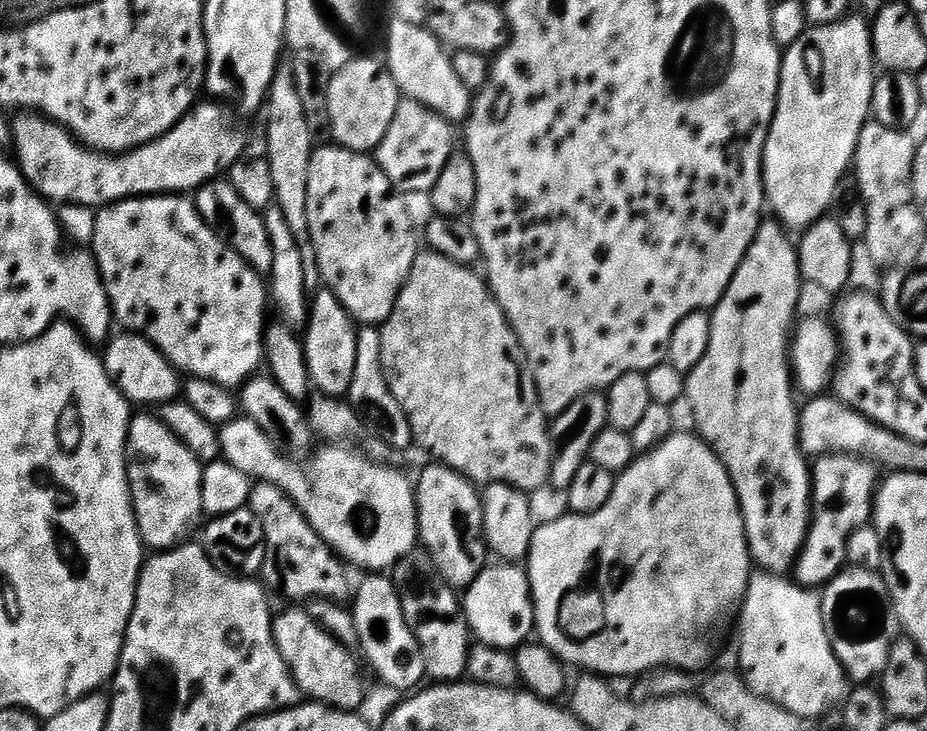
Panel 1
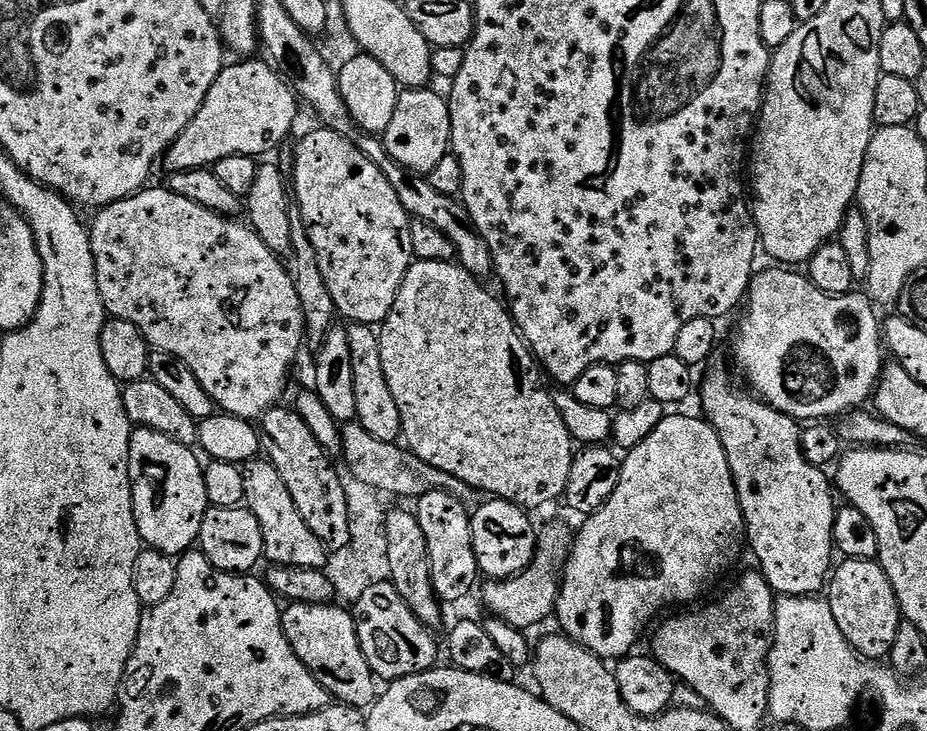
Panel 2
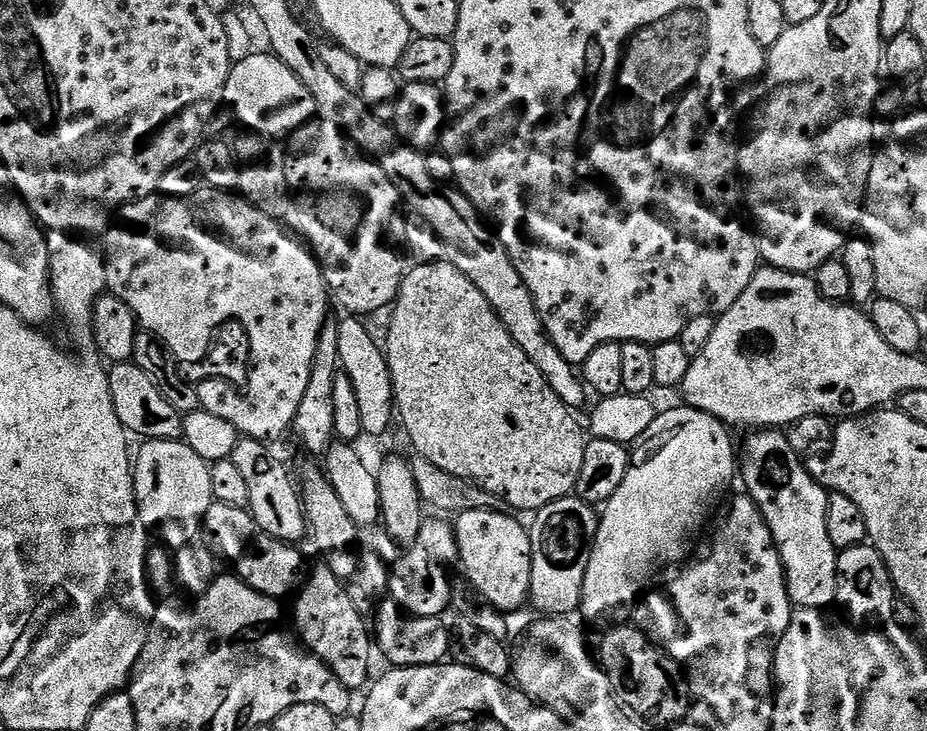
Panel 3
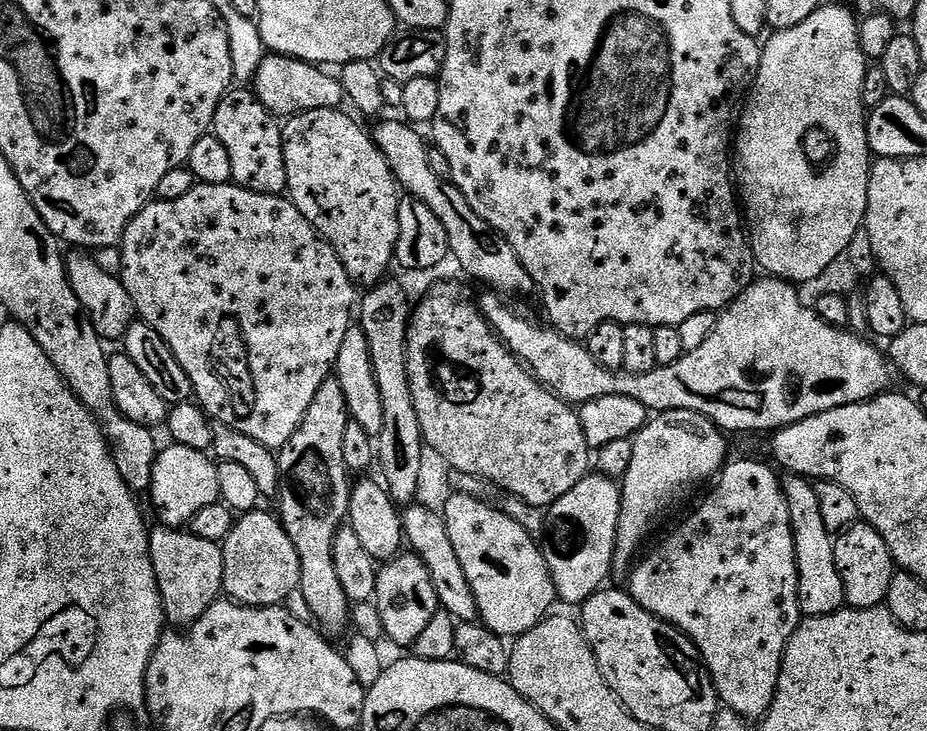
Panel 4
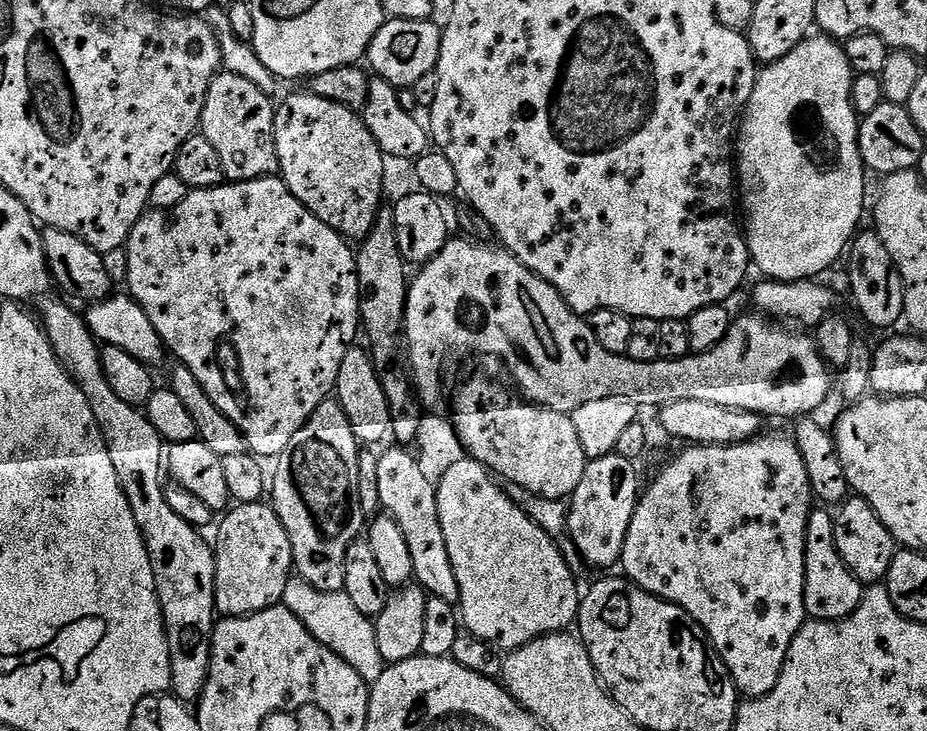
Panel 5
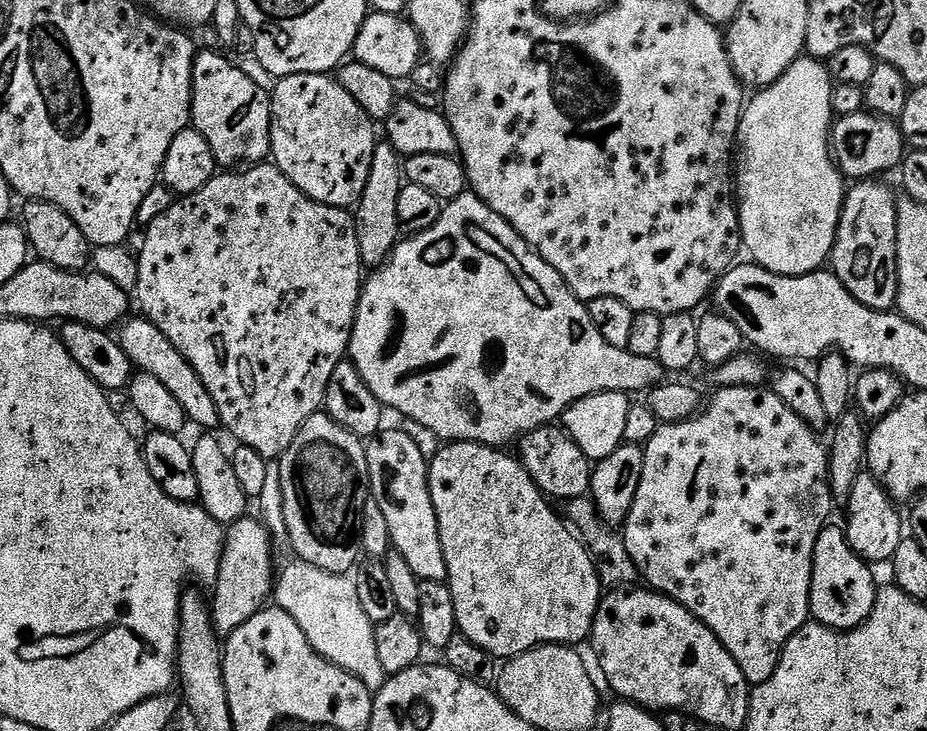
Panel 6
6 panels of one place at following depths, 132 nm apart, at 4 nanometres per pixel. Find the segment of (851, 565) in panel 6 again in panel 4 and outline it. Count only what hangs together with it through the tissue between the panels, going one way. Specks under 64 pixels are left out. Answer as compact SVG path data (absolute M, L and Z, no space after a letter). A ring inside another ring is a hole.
M789 475L787 479L783 481L783 486L794 530L800 611L805 617L834 614L846 604L842 578L834 562L834 537L826 530L826 522L822 522L822 510L818 507L815 487L802 476Z

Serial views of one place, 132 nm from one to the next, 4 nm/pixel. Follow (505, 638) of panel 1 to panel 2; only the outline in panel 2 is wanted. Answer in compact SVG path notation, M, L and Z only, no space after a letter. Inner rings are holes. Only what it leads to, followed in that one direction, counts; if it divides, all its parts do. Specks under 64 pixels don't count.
M552 520L545 528L539 529L536 538L536 558L524 572L511 576L509 580L494 580L485 583L484 604L491 615L498 620L504 620L514 627L525 630L549 619L556 610L558 595L558 573L572 555L574 543L574 528L563 524L560 520Z

